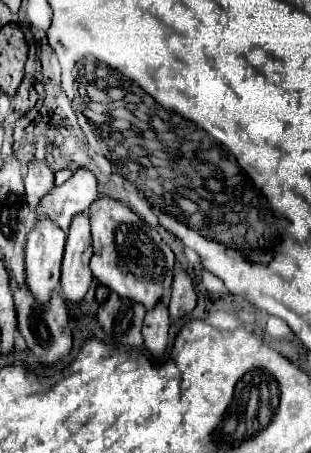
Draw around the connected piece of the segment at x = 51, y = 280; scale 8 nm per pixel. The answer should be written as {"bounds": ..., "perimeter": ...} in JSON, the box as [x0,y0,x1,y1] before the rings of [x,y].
{"bounds":[25,219,65,303],"perimeter":[[[41,219],[27,235],[25,281],[39,303],[49,303],[59,285],[65,233],[49,219]]]}

